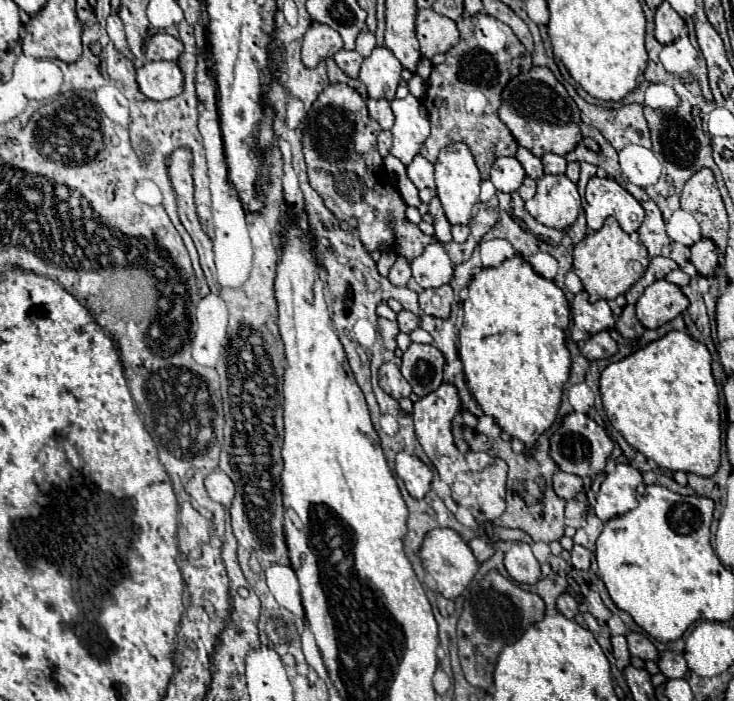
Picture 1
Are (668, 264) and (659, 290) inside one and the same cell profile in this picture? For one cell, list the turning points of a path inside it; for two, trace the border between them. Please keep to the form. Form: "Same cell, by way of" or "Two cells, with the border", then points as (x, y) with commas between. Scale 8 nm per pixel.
Two cells, with the border (635, 305), (648, 285), (651, 285), (658, 279), (666, 278)

